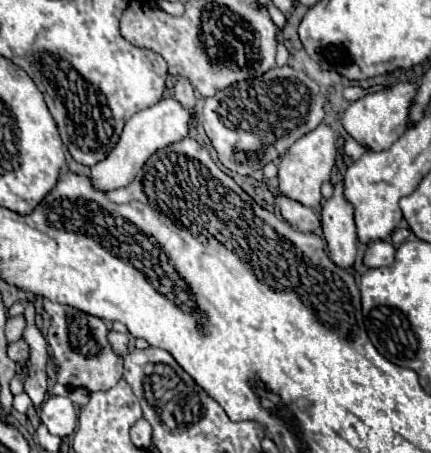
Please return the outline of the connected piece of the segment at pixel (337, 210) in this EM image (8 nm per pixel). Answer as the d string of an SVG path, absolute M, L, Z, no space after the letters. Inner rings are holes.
M343 183L335 185L333 197L321 211L321 221L331 261L341 265L341 269L351 269L357 257L357 233L353 205L343 199Z

